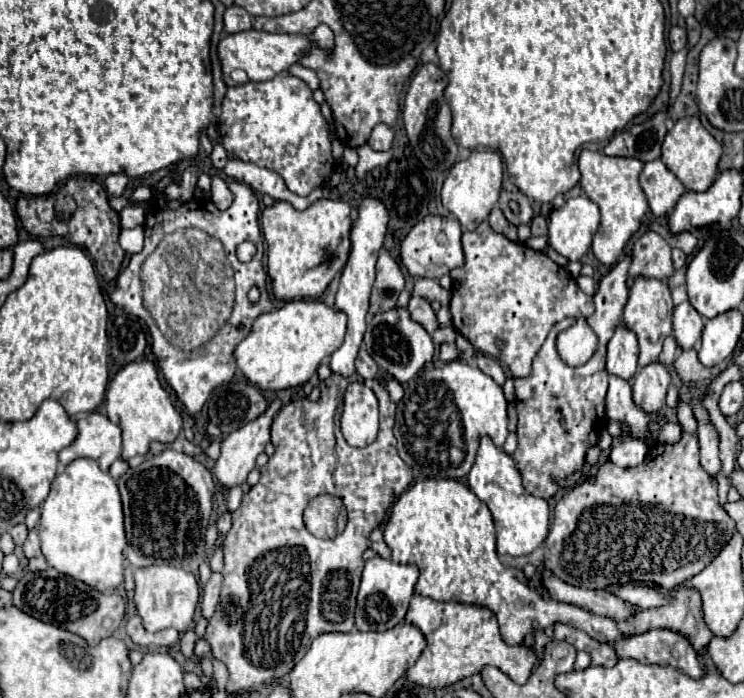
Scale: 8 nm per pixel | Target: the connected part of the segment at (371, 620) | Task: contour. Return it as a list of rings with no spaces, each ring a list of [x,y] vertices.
[[[373,557],[365,561],[365,569],[361,575],[361,587],[357,595],[357,611],[355,611],[355,625],[359,631],[387,631],[401,621],[409,611],[409,603],[415,595],[415,585],[419,579],[419,569],[415,565],[401,565],[393,563],[391,559]]]

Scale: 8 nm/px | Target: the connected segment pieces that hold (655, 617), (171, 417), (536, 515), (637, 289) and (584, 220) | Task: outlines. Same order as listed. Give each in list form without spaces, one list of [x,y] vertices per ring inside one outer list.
[[[679,587],[665,607],[639,611],[639,619],[631,619],[631,623],[619,623],[623,635],[635,635],[657,627],[685,635],[697,651],[705,647],[707,639],[713,635],[703,621],[701,597],[691,587]]]
[[[147,359],[131,361],[117,371],[109,383],[105,407],[111,423],[117,423],[123,429],[123,459],[145,455],[151,441],[173,443],[181,431],[181,415],[175,409],[169,391],[163,389],[157,367]]]
[[[489,435],[481,437],[477,459],[469,471],[467,481],[471,491],[493,513],[499,555],[511,555],[511,557],[529,555],[533,549],[537,549],[543,543],[549,527],[549,505],[545,499],[531,495],[523,487],[523,475],[517,469],[515,459],[507,455],[501,447],[495,447]]]
[[[637,277],[631,285],[629,291],[629,301],[625,305],[623,311],[623,323],[627,323],[627,327],[631,327],[637,335],[639,341],[639,365],[645,367],[647,363],[657,361],[659,353],[661,353],[661,345],[663,339],[667,335],[671,335],[673,327],[671,327],[671,319],[673,319],[673,301],[671,301],[671,289],[665,281],[659,279],[647,279],[647,277]]]
[[[571,197],[549,215],[549,245],[569,261],[581,259],[599,227],[599,207],[587,197]]]

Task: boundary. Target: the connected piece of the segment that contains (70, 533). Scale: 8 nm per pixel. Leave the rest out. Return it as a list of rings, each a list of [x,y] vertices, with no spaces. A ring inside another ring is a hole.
[[[75,459],[59,471],[41,505],[37,531],[41,551],[57,571],[99,591],[111,591],[123,583],[123,547],[127,541],[121,497],[111,475],[101,471],[93,459]]]

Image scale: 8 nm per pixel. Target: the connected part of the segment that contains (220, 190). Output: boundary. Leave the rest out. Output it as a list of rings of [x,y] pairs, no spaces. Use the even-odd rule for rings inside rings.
[[[215,175],[211,181],[211,201],[215,203],[217,209],[227,209],[233,201],[233,195],[231,195],[225,179],[221,179],[219,175]]]

